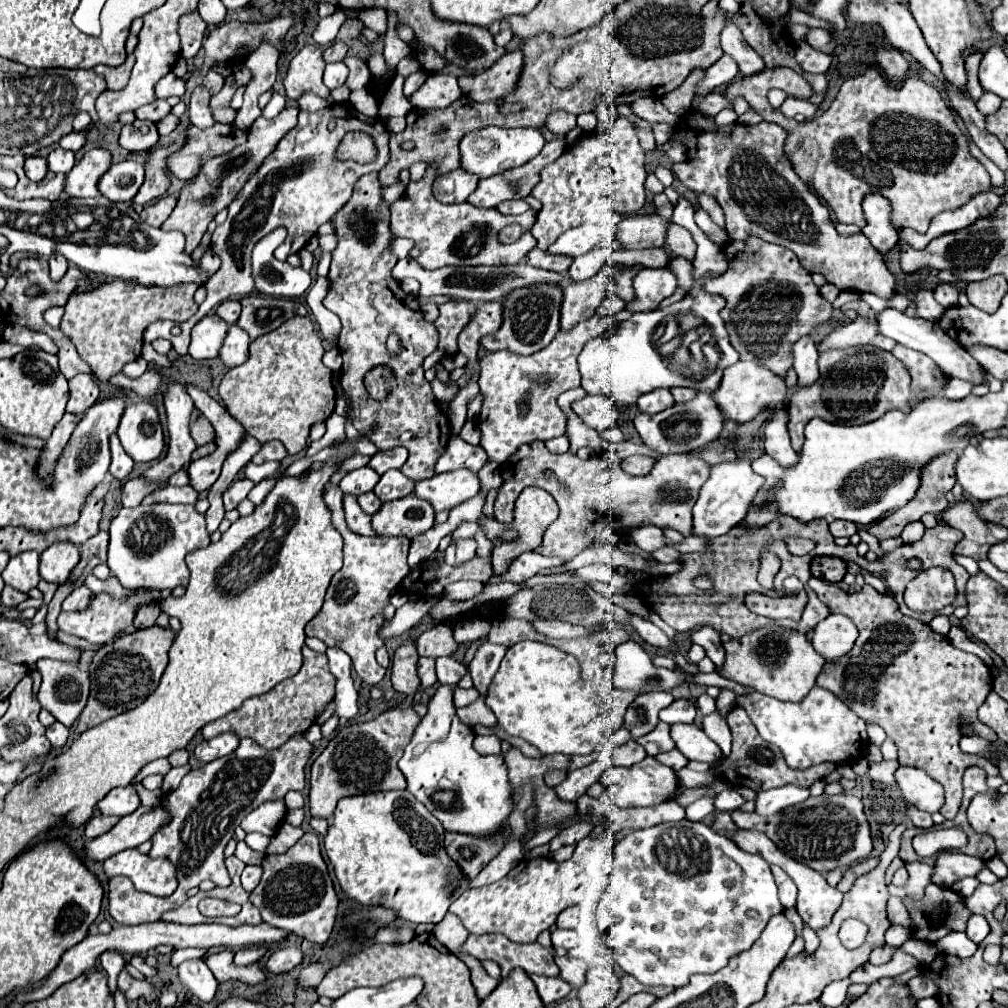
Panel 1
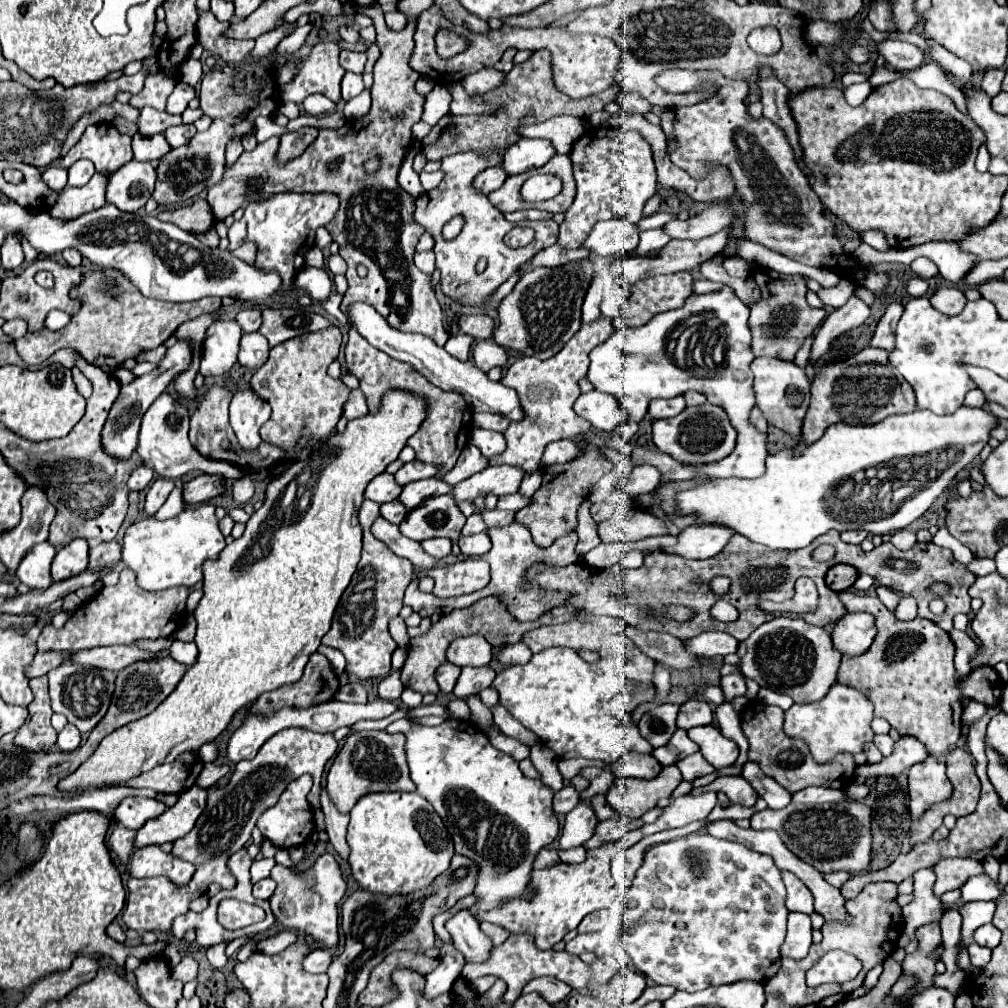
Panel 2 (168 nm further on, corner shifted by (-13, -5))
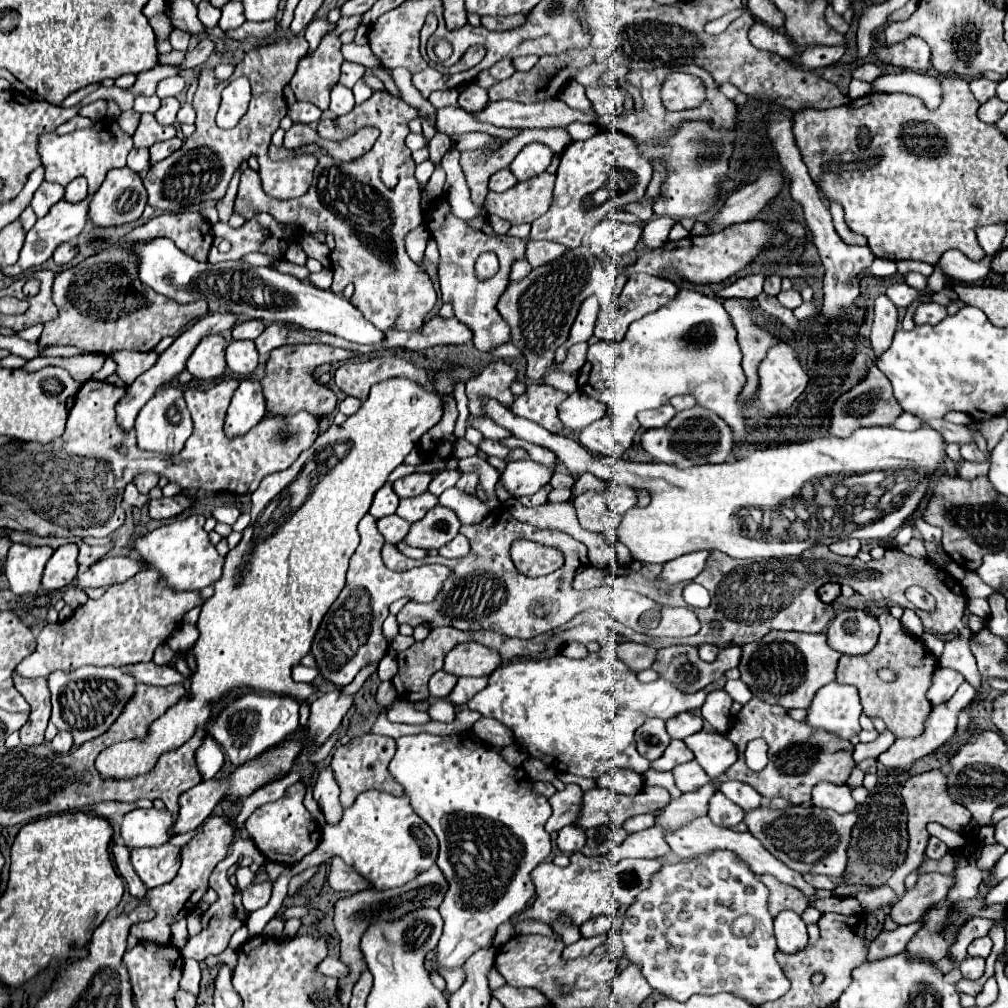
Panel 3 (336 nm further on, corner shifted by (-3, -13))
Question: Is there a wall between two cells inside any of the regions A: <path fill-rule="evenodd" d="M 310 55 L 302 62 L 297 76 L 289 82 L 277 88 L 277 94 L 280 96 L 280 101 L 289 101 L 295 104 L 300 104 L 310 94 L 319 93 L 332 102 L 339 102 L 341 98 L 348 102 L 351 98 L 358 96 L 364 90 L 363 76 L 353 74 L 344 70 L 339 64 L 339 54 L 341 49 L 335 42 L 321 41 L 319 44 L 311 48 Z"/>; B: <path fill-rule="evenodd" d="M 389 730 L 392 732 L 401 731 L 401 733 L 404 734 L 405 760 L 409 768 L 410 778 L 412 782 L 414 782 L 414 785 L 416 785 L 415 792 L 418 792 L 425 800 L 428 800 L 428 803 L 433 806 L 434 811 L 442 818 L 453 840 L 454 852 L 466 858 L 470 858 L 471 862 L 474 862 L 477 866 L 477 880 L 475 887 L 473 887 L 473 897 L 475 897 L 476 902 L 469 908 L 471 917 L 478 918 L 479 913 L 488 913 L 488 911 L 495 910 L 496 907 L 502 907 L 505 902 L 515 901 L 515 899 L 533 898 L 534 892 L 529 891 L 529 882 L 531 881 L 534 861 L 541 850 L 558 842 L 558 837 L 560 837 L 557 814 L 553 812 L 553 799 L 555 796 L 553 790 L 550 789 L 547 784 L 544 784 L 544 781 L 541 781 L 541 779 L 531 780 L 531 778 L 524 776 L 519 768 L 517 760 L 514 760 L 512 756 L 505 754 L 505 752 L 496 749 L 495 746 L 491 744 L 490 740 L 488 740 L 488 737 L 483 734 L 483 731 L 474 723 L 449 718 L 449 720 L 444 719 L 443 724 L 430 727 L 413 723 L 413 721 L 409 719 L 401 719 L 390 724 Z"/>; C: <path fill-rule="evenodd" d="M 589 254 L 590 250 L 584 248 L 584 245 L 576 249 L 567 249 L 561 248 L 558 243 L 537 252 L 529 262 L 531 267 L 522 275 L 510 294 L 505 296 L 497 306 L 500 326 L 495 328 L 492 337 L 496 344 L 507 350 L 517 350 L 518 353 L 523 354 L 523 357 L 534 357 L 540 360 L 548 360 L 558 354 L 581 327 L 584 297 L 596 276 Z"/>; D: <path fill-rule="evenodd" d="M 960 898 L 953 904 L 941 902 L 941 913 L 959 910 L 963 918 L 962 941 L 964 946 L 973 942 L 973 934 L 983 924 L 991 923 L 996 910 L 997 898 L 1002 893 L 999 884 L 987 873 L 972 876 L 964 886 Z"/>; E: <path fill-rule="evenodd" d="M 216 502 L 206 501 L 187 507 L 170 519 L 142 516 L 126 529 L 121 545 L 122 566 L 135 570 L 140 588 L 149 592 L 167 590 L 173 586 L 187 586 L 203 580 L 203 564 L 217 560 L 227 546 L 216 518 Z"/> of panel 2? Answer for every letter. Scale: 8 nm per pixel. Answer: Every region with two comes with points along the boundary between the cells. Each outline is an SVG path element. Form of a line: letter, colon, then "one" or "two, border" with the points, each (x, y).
A: two, border (346, 70), (340, 80), (341, 97)
B: one
C: two, border (588, 257), (568, 261), (565, 264), (554, 267), (531, 267)
D: two, border (996, 900), (969, 901), (958, 909)
E: one

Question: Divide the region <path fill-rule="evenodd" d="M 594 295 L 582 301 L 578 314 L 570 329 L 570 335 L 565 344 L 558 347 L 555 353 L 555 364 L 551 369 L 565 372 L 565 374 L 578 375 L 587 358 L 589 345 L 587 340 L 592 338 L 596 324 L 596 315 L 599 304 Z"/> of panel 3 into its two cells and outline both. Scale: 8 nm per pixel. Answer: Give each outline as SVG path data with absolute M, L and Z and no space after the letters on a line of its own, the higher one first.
M590 295L582 301L572 329L570 329L568 340L556 350L555 364L565 361L567 348L570 348L570 346L576 343L587 342L589 338L592 338L597 320L596 315L599 312L599 304L596 299L594 295Z
M587 342L573 344L567 348L565 361L560 364L553 364L551 369L556 368L557 371L565 372L565 374L578 375L586 361L588 348Z

